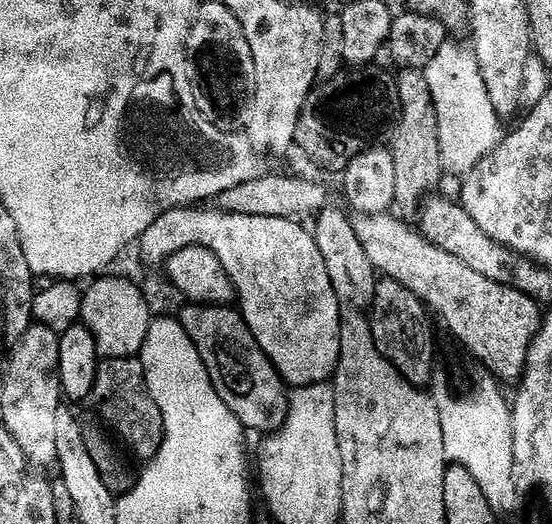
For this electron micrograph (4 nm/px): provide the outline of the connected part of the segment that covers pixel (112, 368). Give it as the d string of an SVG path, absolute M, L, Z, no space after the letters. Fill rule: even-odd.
M117 357L104 360L97 369L95 385L91 399L103 419L102 424L122 443L129 447L130 451L142 463L149 463L160 451L163 445L163 416L160 408L150 397L146 389L146 373L140 358Z

